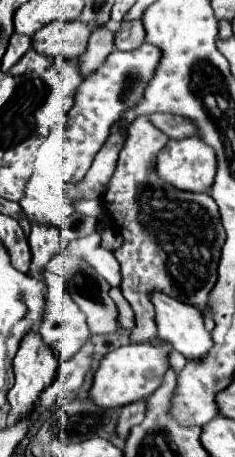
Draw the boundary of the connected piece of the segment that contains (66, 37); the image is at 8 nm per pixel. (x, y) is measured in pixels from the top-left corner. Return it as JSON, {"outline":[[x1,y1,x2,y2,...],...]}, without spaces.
{"outline":[[53,21,51,25,45,25,39,29,33,37,33,49,47,57,65,57,65,59,79,59,89,41,89,27,81,21]]}

